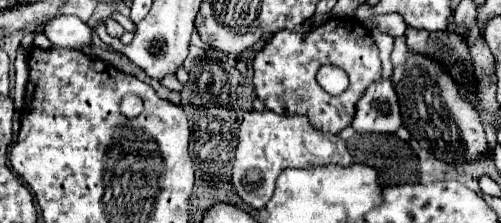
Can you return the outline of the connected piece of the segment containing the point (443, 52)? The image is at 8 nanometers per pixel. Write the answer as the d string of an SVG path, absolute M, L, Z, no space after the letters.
M412 26L406 28L406 40L408 40L410 52L422 54L422 56L430 58L432 62L440 64L440 66L454 78L454 82L458 84L458 92L460 92L460 98L462 98L462 100L470 102L474 108L480 106L480 102L482 102L482 100L480 100L480 94L474 90L474 84L476 84L474 62L472 62L472 56L470 56L470 50L468 50L466 40L458 38L458 34L450 34L450 32L444 32L444 30L428 32L428 30L412 28Z

